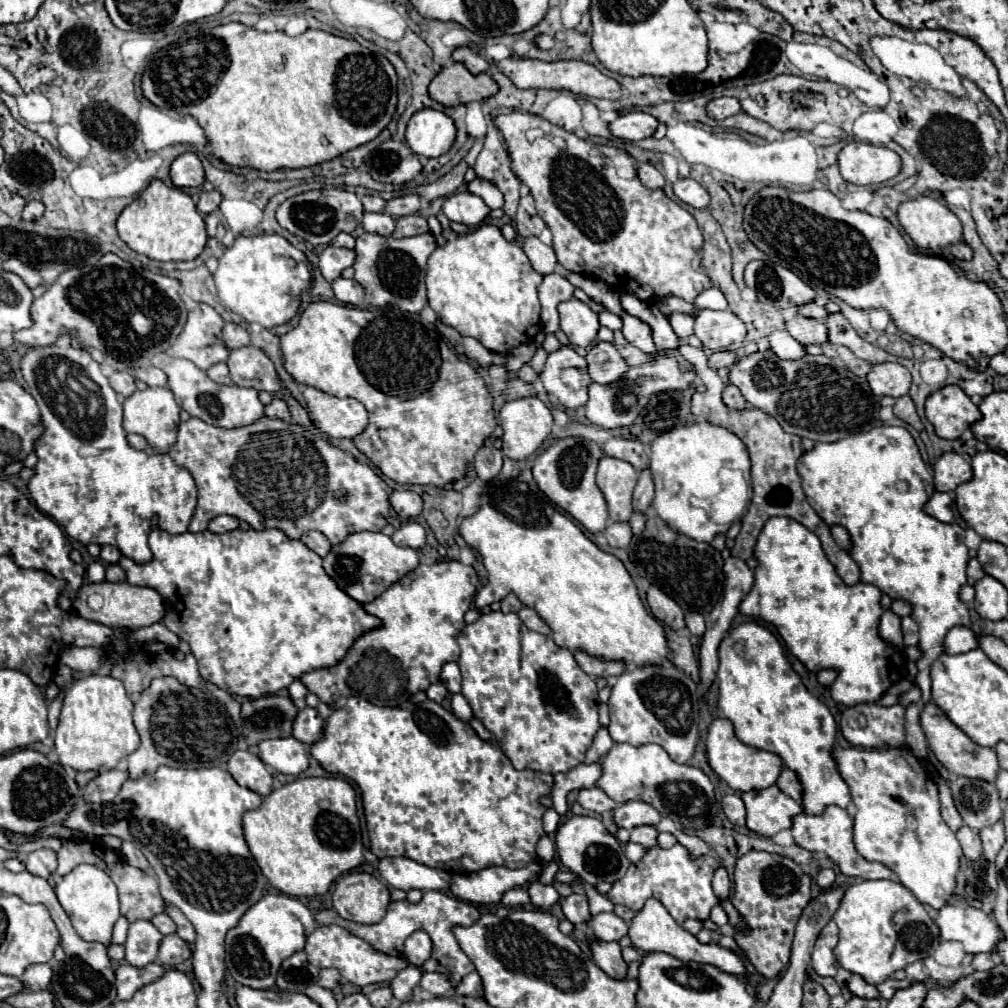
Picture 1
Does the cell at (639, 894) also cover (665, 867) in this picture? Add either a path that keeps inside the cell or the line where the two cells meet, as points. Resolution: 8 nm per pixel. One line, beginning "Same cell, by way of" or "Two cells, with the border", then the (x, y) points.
Same cell, by way of (649, 880)

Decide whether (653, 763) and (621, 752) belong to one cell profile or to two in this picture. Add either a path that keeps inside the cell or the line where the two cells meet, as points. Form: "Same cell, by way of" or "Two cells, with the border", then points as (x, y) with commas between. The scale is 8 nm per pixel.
Same cell, by way of (634, 763)

